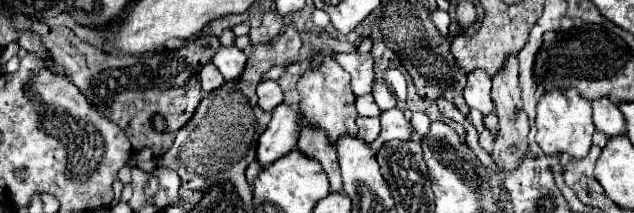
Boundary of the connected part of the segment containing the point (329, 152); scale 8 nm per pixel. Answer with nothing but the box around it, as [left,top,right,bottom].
[297,124,343,192]

